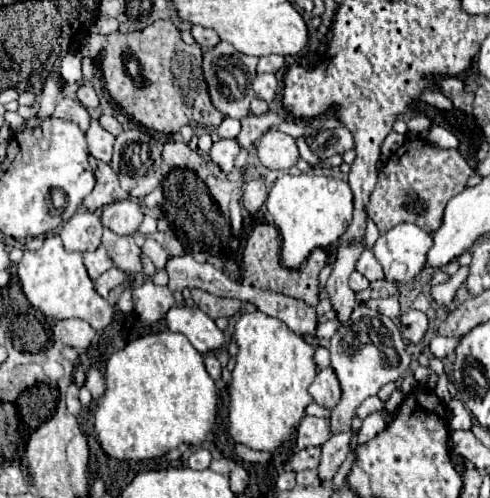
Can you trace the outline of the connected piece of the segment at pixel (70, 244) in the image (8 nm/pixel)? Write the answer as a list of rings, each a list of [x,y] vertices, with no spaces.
[[[77,212],[71,220],[67,220],[61,226],[59,238],[67,252],[77,250],[77,252],[81,252],[83,259],[83,254],[87,250],[99,248],[101,232],[103,232],[103,224],[95,212]]]

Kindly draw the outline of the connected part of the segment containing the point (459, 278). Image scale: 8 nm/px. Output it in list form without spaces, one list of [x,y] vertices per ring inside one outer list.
[[[463,266],[457,274],[453,274],[453,276],[451,276],[451,280],[449,280],[449,282],[433,286],[433,290],[431,290],[433,300],[435,300],[439,306],[447,306],[447,304],[451,304],[451,302],[453,302],[455,292],[457,292],[457,288],[467,280],[467,274],[469,274],[469,268],[465,268],[465,266]]]

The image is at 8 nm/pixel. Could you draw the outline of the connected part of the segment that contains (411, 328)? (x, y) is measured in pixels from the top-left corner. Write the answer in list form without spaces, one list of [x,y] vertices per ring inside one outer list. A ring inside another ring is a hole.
[[[409,308],[401,314],[401,334],[407,342],[419,344],[427,332],[427,326],[429,326],[427,314],[421,310]]]

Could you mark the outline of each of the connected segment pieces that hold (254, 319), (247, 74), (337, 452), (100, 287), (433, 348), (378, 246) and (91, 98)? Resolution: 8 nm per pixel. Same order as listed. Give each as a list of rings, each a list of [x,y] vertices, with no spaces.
[[[259,310],[243,312],[235,322],[239,346],[233,382],[229,386],[229,432],[233,440],[263,452],[273,452],[297,428],[305,416],[305,406],[313,402],[307,388],[317,374],[313,362],[315,348],[295,334],[283,320]]]
[[[219,42],[217,46],[209,48],[203,54],[203,74],[205,74],[209,98],[221,114],[225,114],[229,118],[245,118],[249,114],[249,104],[255,98],[251,84],[255,78],[257,60],[259,58],[255,58],[255,56],[245,56],[245,54],[237,52],[229,42]]]
[[[345,432],[345,434],[335,434],[331,436],[323,446],[321,446],[321,464],[319,464],[319,480],[321,482],[331,482],[333,476],[337,474],[339,466],[347,458],[351,450],[355,432]]]
[[[113,266],[113,268],[109,268],[105,274],[101,274],[101,276],[97,278],[97,282],[95,282],[95,290],[97,290],[103,298],[107,298],[109,290],[115,288],[117,284],[121,284],[125,278],[127,278],[125,272],[123,272],[121,268]]]
[[[435,336],[430,341],[430,351],[437,358],[444,358],[454,353],[461,338]]]
[[[405,222],[383,232],[371,252],[381,262],[385,279],[399,283],[415,278],[423,270],[429,246],[433,246],[431,234]]]
[[[81,84],[77,96],[79,96],[79,102],[81,102],[85,108],[97,108],[97,106],[99,106],[99,98],[97,98],[95,90],[93,90],[89,84]]]

